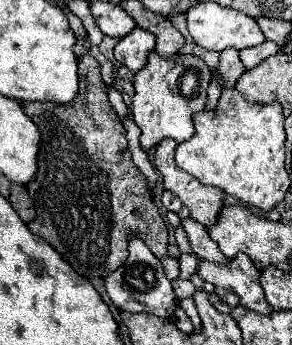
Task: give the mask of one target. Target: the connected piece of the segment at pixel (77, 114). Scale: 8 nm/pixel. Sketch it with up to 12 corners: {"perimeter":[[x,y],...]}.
{"perimeter":[[100,64],[68,104],[20,102],[40,130],[28,228],[80,276],[158,259],[168,228]]}

